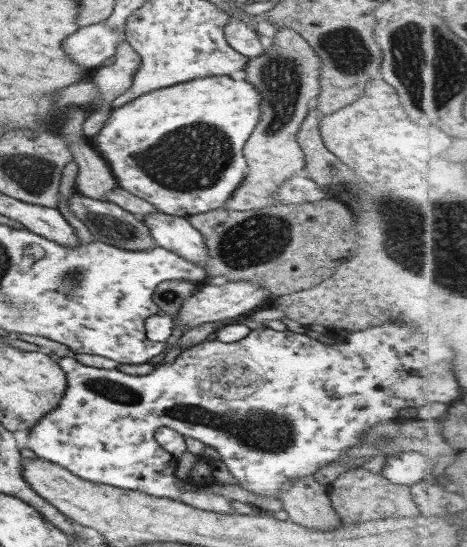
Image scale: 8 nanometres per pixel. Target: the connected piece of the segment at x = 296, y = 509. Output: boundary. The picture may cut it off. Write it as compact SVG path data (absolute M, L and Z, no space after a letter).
M313 475L293 481L290 487L278 494L292 522L298 525L328 531L343 524L331 507L329 486L320 484Z

